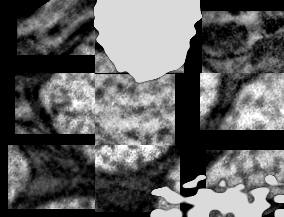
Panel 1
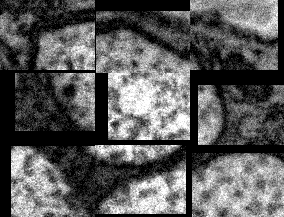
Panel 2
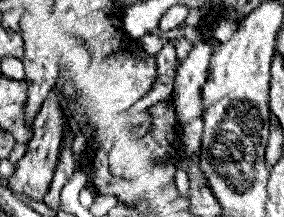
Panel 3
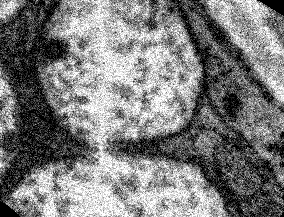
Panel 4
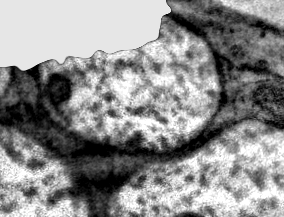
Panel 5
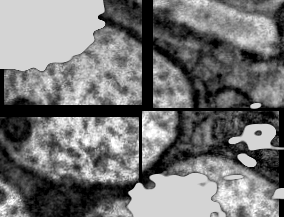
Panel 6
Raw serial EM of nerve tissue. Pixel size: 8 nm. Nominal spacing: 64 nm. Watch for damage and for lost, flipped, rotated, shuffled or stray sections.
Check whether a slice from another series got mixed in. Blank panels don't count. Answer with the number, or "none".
3

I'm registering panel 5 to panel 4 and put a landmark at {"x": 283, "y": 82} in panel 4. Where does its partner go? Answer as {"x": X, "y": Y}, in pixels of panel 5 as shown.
{"x": 279, "y": 12}

